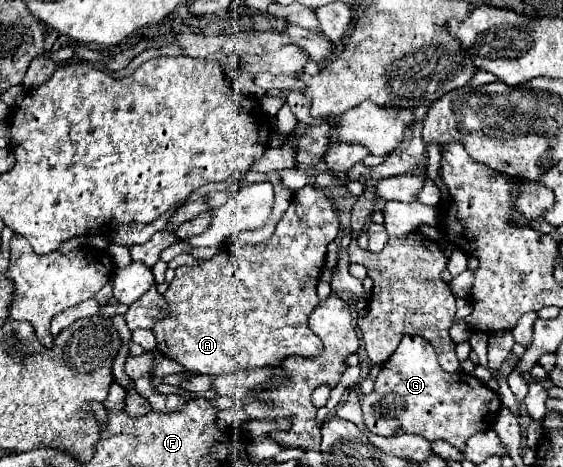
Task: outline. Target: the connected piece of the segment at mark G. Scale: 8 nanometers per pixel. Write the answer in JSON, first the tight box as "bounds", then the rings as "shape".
{"bounds":[359,336,499,450],"shape":[[[405,336],[395,354],[383,364],[375,380],[375,390],[359,396],[363,422],[369,432],[379,436],[417,434],[429,442],[445,440],[457,450],[463,450],[469,436],[493,428],[499,404],[499,396],[475,376],[463,370],[455,374],[445,372],[437,362],[435,350],[421,336]]]}

